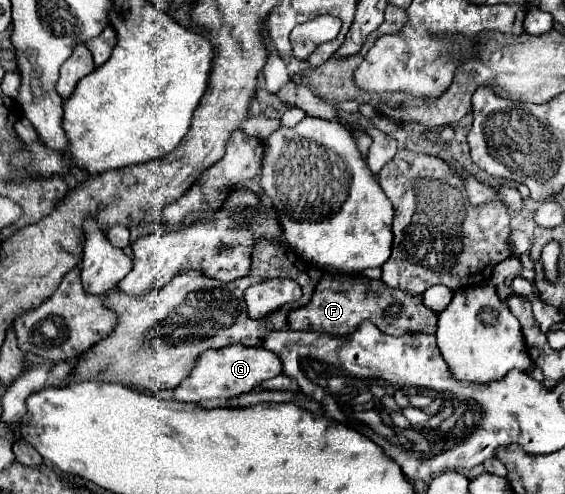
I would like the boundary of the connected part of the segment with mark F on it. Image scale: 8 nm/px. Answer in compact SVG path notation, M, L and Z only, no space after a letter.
M346 274L346 292L344 292L344 280L342 276L324 276L318 282L318 288L312 296L312 300L296 308L288 314L288 326L292 330L316 330L316 332L330 332L334 336L348 336L356 330L356 326L362 320L374 322L382 332L400 336L408 330L414 332L436 332L438 314L424 306L422 294L410 294L406 290L388 290L382 280L368 280L360 274Z

